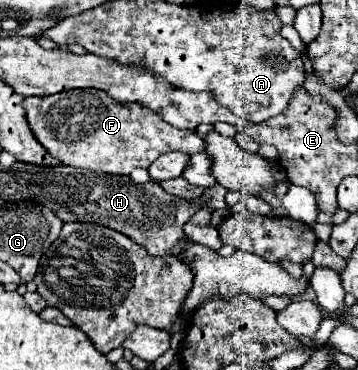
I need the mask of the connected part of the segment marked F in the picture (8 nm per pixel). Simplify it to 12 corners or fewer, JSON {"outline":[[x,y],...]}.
{"outline":[[100,89],[24,99],[62,165],[130,175],[204,151],[140,103]]}

